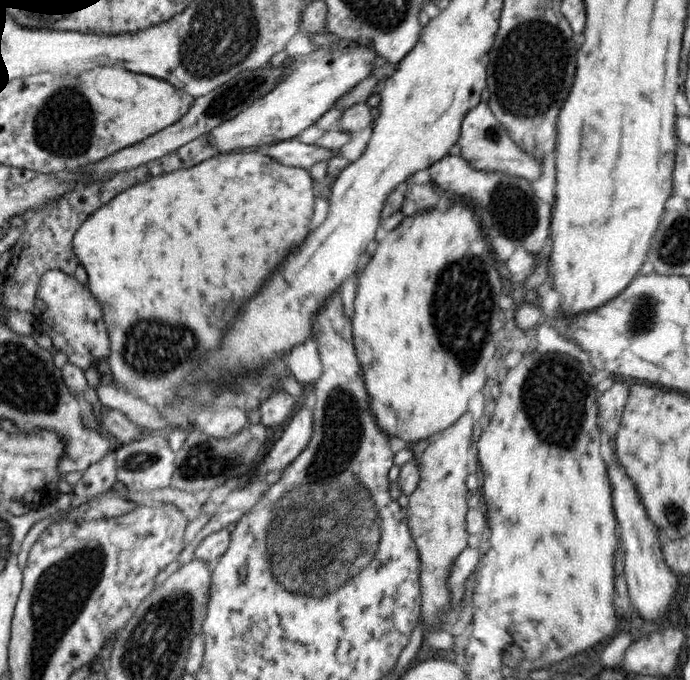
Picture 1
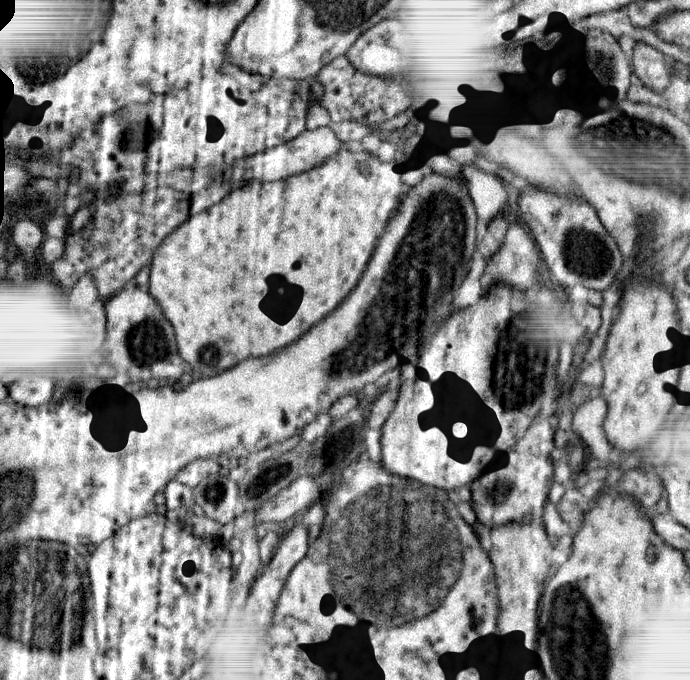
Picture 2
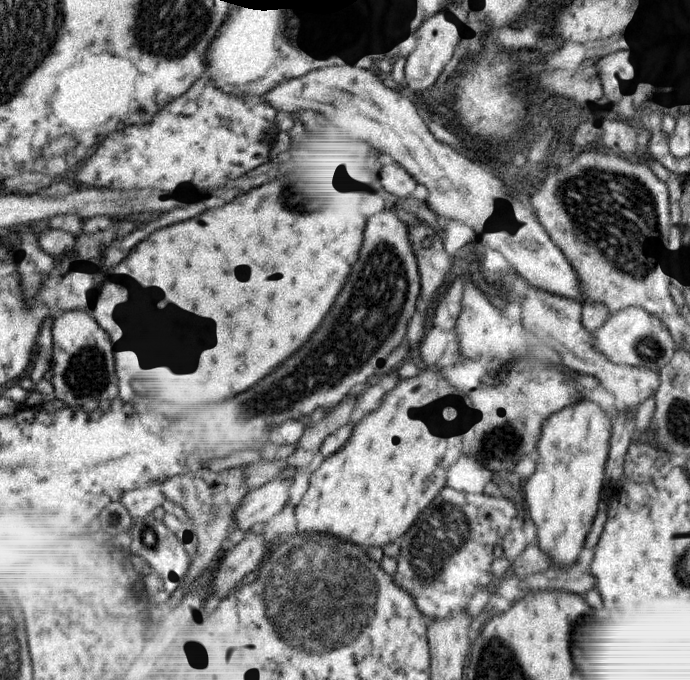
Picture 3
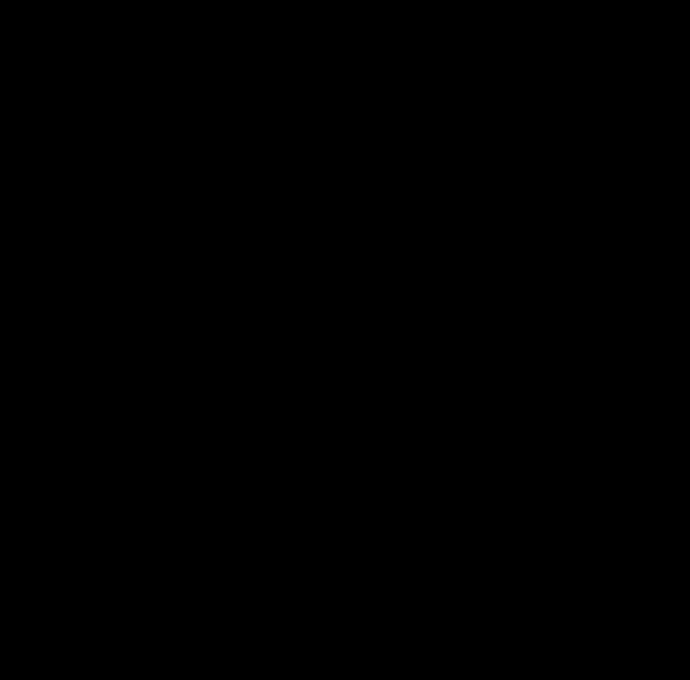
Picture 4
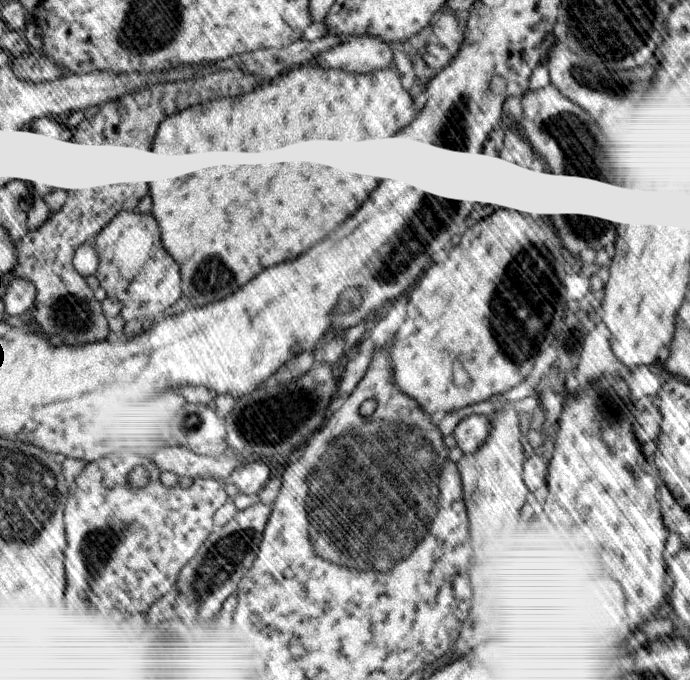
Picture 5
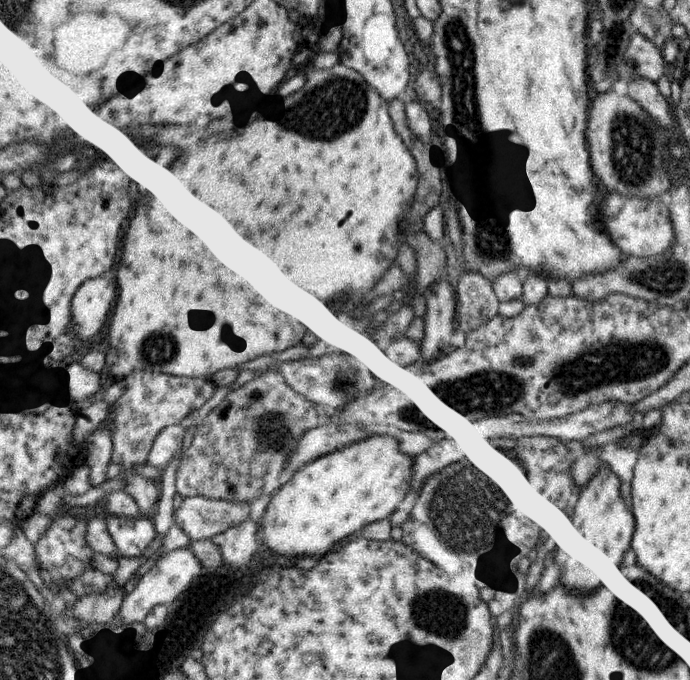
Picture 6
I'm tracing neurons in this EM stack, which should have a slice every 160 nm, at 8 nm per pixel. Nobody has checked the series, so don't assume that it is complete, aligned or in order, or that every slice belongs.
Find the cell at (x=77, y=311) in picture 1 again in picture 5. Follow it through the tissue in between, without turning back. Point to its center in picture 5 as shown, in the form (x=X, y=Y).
(x=130, y=264)

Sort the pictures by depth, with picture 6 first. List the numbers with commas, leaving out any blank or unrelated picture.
6, 3, 2, 5, 1

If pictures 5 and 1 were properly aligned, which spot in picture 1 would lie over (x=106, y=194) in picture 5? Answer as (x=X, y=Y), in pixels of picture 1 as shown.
(x=46, y=244)

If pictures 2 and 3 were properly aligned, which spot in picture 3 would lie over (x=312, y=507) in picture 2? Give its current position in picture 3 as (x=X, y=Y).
(x=239, y=541)

